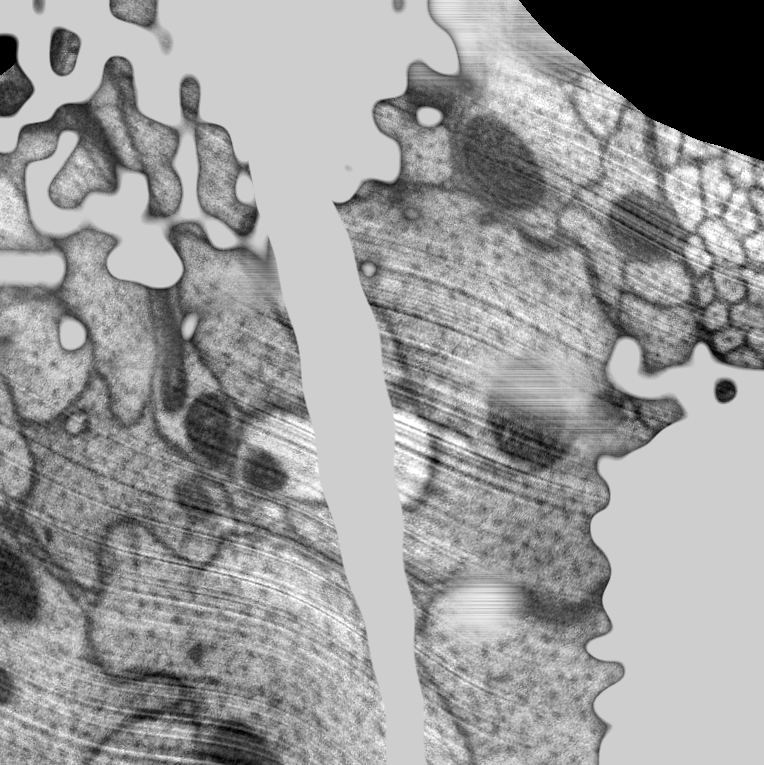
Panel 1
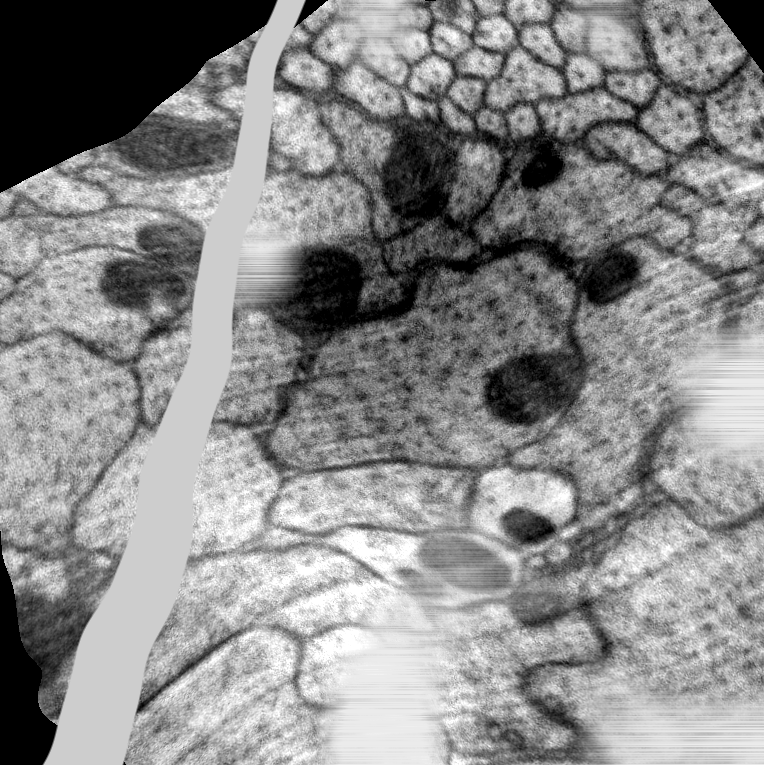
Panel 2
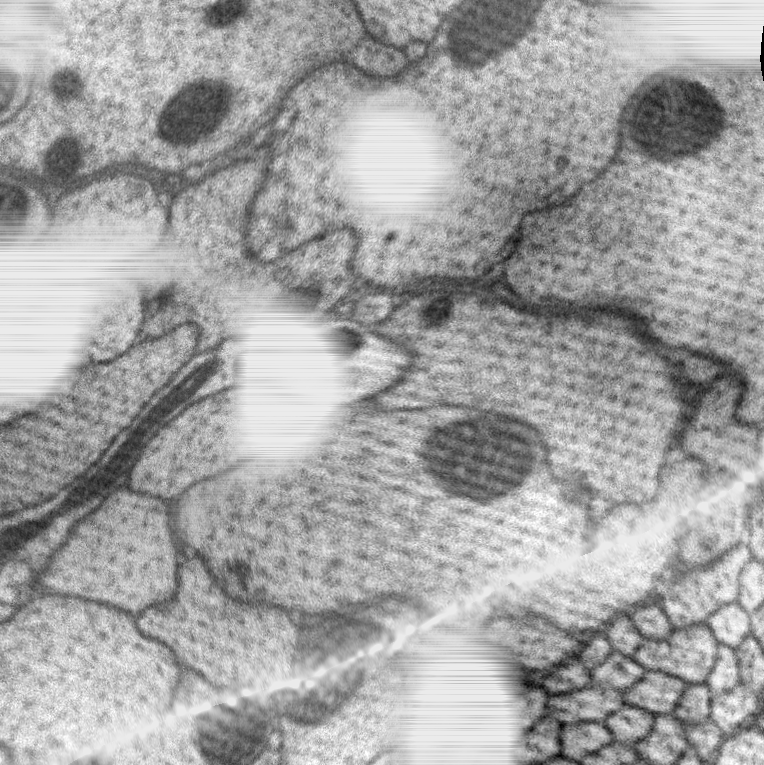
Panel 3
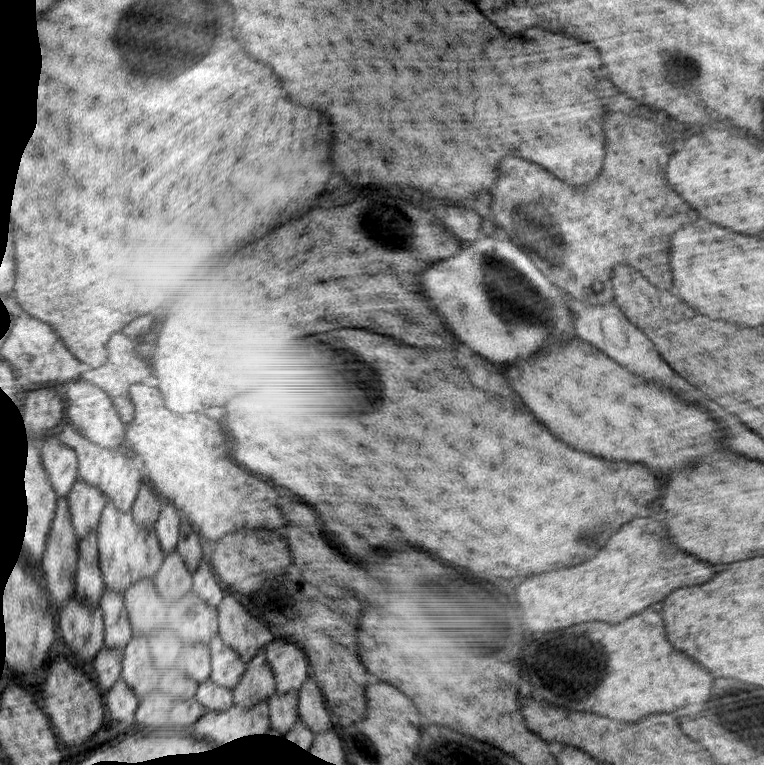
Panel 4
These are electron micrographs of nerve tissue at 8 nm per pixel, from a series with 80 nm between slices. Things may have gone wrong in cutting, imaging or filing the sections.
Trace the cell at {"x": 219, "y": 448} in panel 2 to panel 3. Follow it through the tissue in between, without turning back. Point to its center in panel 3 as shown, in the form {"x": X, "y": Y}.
{"x": 130, "y": 551}

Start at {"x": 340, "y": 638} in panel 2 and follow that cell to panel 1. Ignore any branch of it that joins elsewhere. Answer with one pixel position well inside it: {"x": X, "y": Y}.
{"x": 48, "y": 357}

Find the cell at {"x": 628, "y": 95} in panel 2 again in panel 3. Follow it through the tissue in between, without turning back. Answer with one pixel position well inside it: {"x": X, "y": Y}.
{"x": 757, "y": 582}

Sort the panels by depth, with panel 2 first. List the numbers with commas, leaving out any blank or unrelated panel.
2, 1, 3, 4

